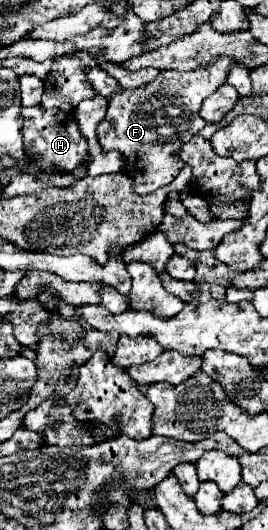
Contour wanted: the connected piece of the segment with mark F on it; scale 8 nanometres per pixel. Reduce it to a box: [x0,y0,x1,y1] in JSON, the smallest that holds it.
[98,57,236,195]

